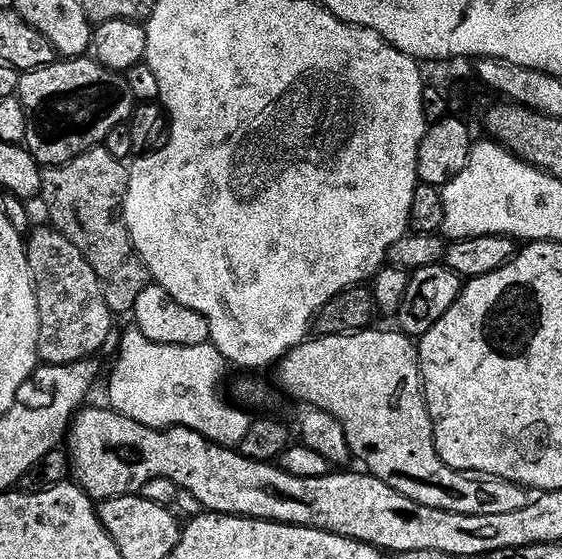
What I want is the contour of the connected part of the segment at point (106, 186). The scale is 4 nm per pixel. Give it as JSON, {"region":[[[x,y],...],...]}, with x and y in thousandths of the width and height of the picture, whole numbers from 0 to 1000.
{"region":[[[187,259],[165,263],[155,274],[133,281],[125,292],[109,299],[82,304],[73,315],[73,349],[94,349],[87,363],[87,377],[94,383],[93,404],[144,447],[146,460],[169,481],[180,512],[187,522],[190,546],[203,565],[228,565],[235,558],[240,538],[247,538],[247,524],[267,512],[269,494],[251,458],[237,447],[237,433],[230,428],[230,411],[222,406],[222,347],[230,336],[231,301],[214,284],[199,279]]]}

